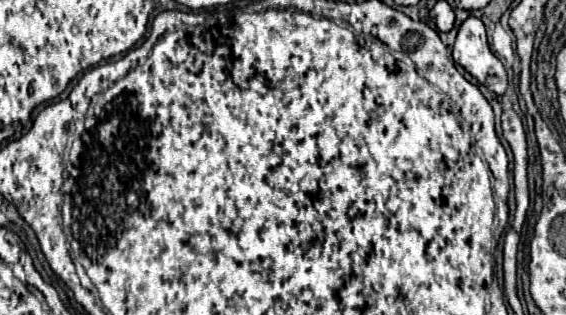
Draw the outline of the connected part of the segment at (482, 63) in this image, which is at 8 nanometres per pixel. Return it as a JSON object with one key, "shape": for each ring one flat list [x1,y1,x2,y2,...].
{"shape":[[469,17,467,21,463,21,453,47,453,59,497,95,505,93,507,73,501,61,489,49,485,25,481,19]]}

